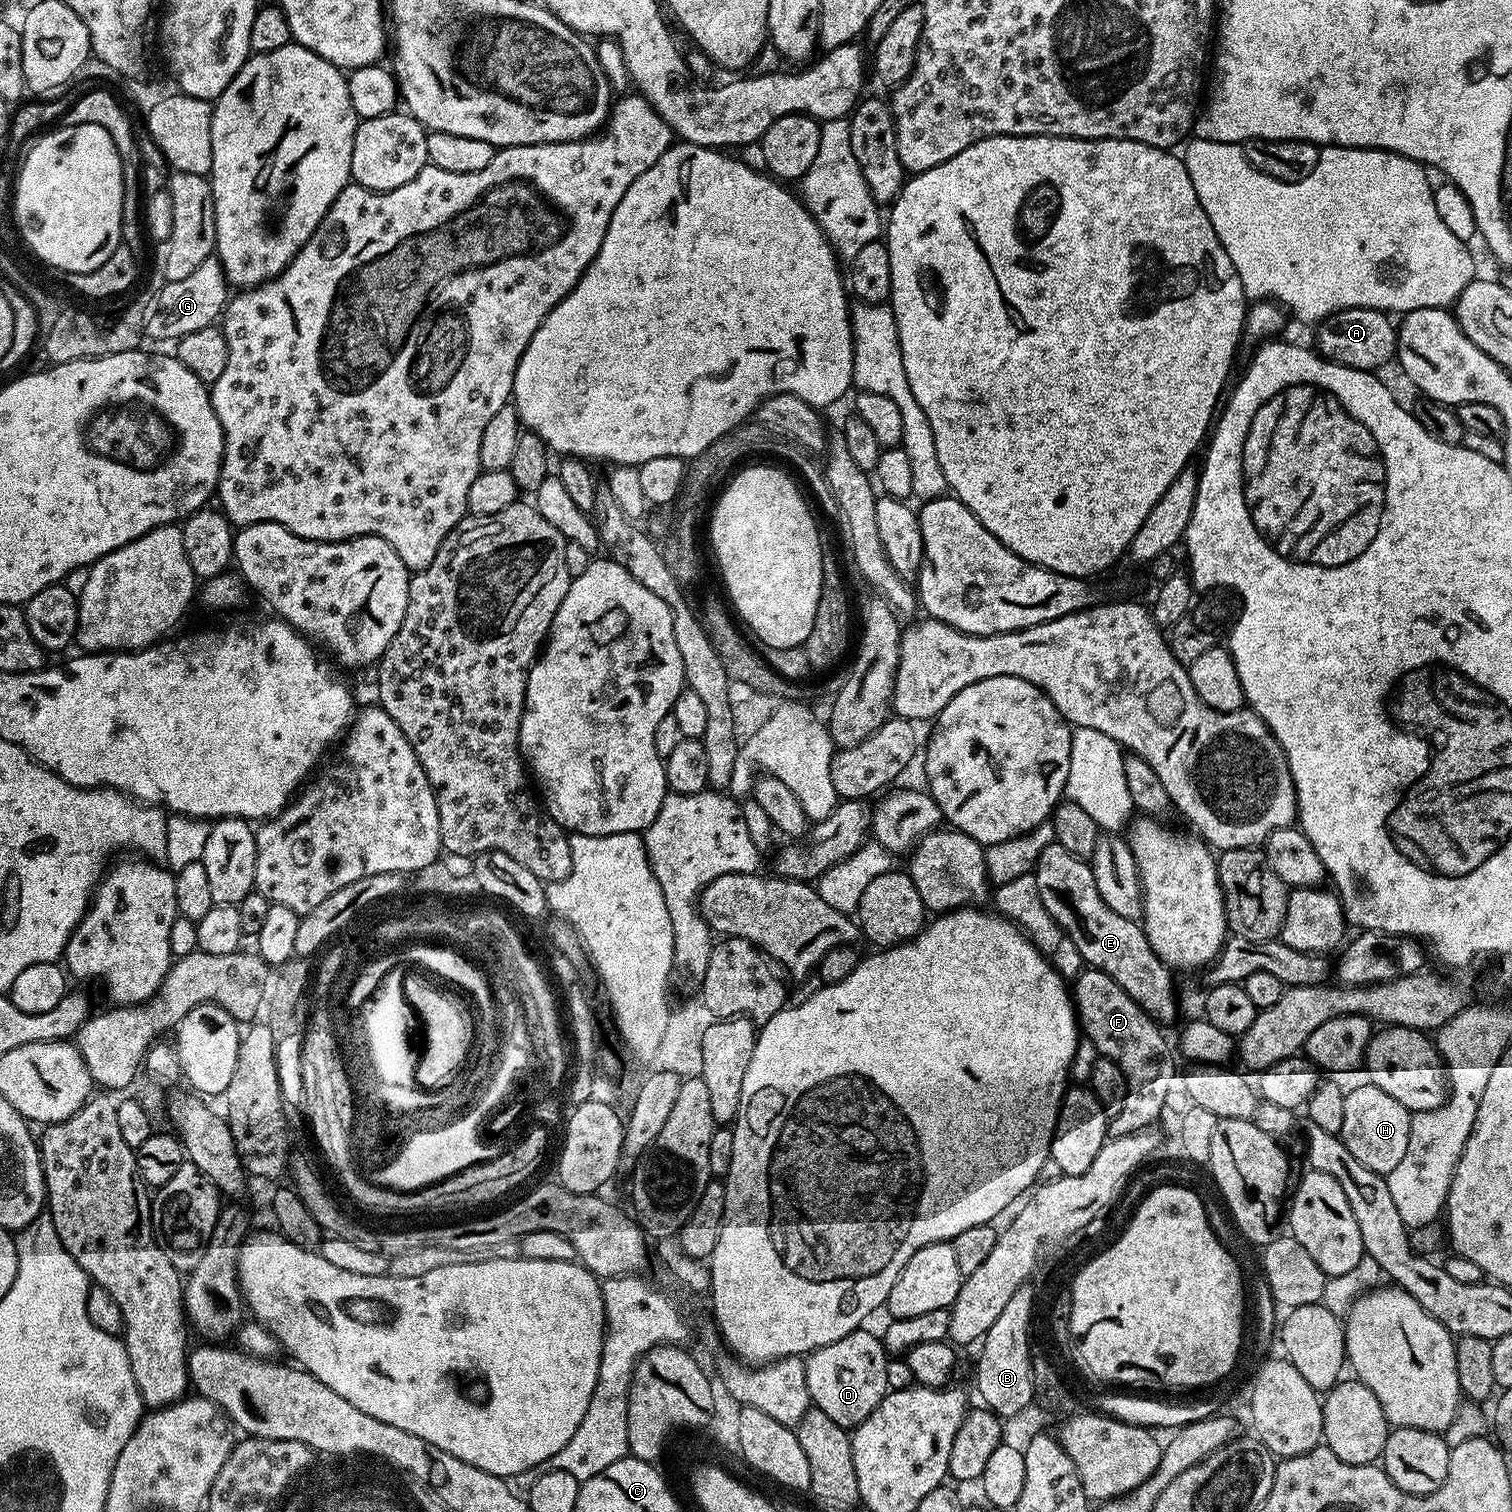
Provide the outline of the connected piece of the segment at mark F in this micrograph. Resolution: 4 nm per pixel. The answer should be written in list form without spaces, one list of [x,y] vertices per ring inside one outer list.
[[[1085,967],[1075,977],[1074,1007],[1083,1035],[1094,1042],[1103,1059],[1118,1062],[1122,1074],[1126,1074],[1126,1098],[1122,1101],[1122,1110],[1109,1119],[1109,1137],[1132,1136],[1143,1128],[1152,1128],[1164,1112],[1164,1103],[1176,1076],[1176,1064],[1172,1061],[1174,1048],[1160,1033],[1161,1025],[1144,1012],[1142,1006],[1138,1006],[1138,1002],[1134,1002],[1134,998],[1110,978],[1110,974],[1102,974],[1097,968]]]

